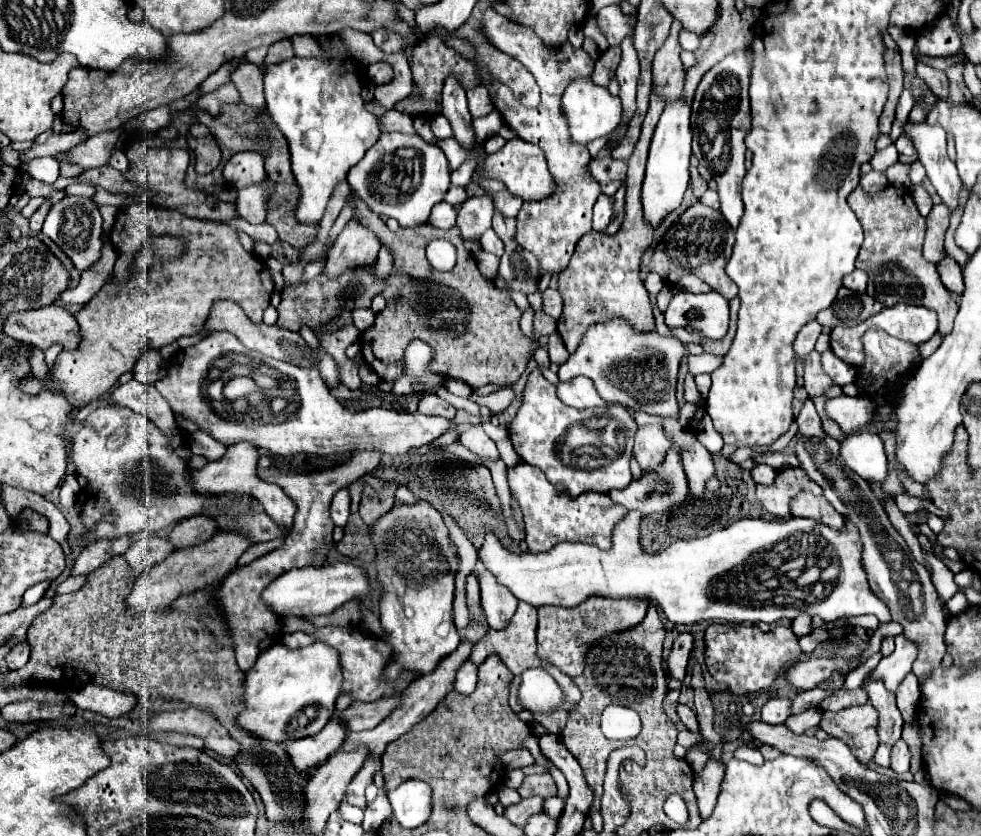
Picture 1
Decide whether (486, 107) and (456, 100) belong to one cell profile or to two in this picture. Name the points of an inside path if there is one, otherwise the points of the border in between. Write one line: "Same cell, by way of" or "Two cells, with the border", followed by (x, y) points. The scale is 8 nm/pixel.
Two cells, with the border (465, 90), (468, 101), (468, 108), (470, 110), (471, 116), (473, 116), (473, 120)

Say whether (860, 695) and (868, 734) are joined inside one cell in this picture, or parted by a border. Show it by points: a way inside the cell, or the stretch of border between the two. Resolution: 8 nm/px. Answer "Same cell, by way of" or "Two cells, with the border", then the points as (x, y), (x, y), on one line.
Two cells, with the border (823, 711), (840, 711), (844, 708), (849, 708), (850, 706), (864, 705), (868, 701)

